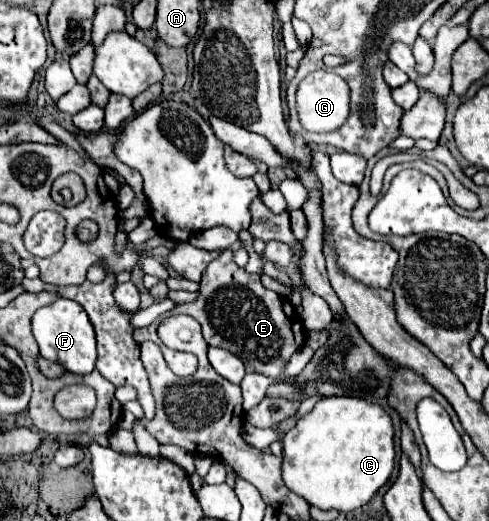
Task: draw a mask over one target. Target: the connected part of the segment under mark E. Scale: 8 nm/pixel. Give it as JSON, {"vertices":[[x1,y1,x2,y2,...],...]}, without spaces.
{"vertices":[[230,249,214,259,202,273,198,299,194,303,182,303,166,315,174,313,184,313,198,319,208,345,222,347,238,355,248,371,268,377,280,375,290,355,304,345,304,327,294,325,294,309,290,309,290,303,278,293,262,287,260,275,252,275,236,267]]}

